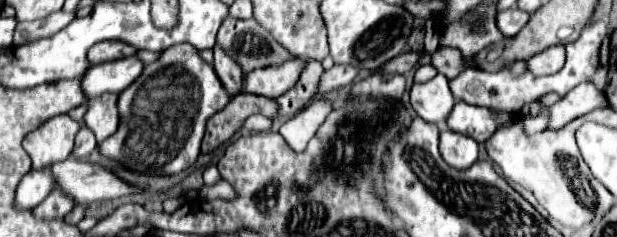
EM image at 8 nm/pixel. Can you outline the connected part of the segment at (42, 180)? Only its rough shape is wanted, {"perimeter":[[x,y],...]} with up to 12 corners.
{"perimeter":[[50,166],[18,184],[16,206],[34,208],[54,190]]}

